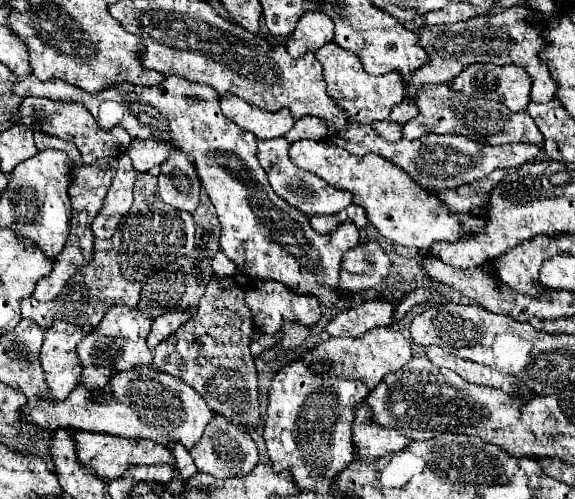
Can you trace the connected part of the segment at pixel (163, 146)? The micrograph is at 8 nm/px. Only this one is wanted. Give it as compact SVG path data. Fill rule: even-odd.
M132 139L132 143L128 145L132 163L140 171L150 171L152 167L160 167L168 159L172 149L174 147L170 143L158 143L150 139Z

